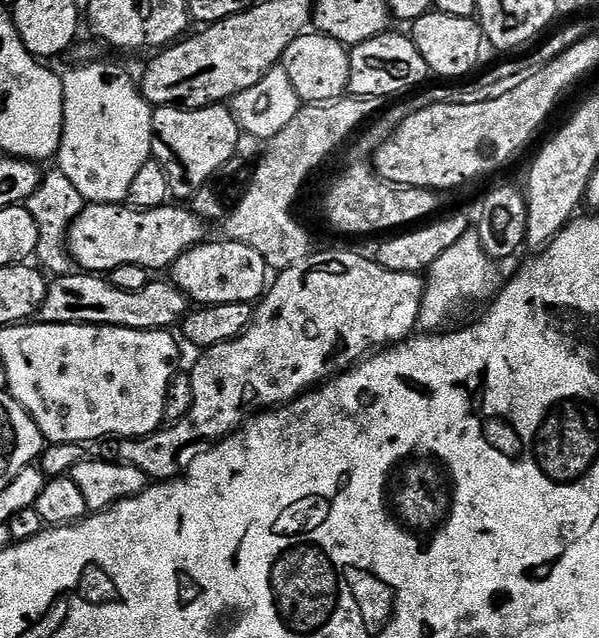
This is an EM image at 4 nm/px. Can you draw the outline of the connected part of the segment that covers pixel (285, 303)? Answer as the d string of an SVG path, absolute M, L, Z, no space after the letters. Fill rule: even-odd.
M323 252L320 256L312 254L297 262L297 266L289 266L284 272L278 273L270 281L265 295L255 308L254 320L240 336L202 349L200 356L203 357L189 369L195 387L195 401L185 419L176 424L167 424L147 436L108 436L106 440L47 444L37 461L38 467L43 469L44 476L54 478L68 475L79 462L104 460L137 466L137 470L155 482L176 479L184 463L183 451L186 448L194 444L207 446L223 440L232 432L239 431L250 417L291 404L303 393L312 391L348 368L354 368L368 354L403 343L416 331L424 289L422 275L385 270L379 265L378 259L371 257L370 260L359 252Z

